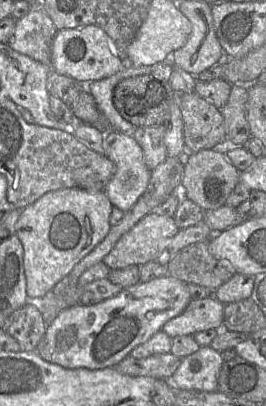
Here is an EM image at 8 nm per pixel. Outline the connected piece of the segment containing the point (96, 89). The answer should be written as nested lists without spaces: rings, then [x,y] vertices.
[[[153,66],[125,67],[110,77],[86,84],[87,90],[93,96],[97,108],[106,119],[110,130],[134,135],[137,127],[125,120],[114,106],[114,89],[121,80],[128,77],[151,74],[152,69]]]

